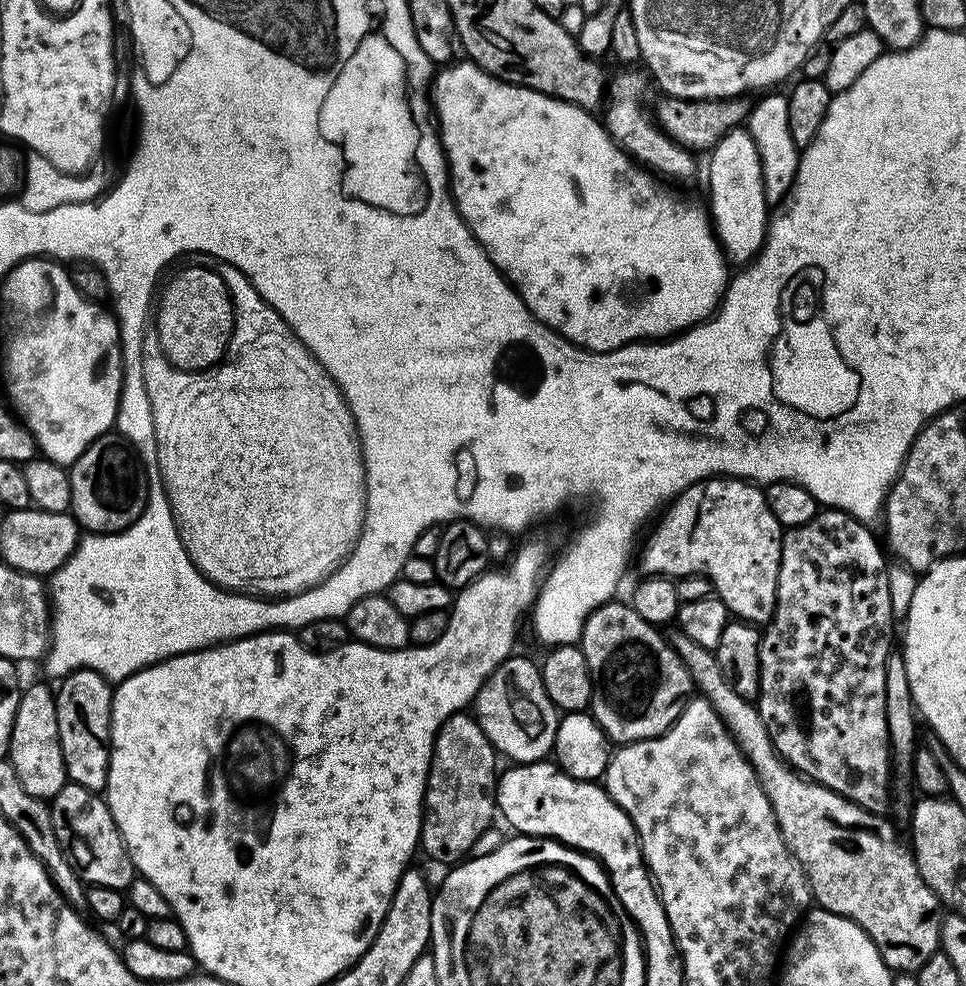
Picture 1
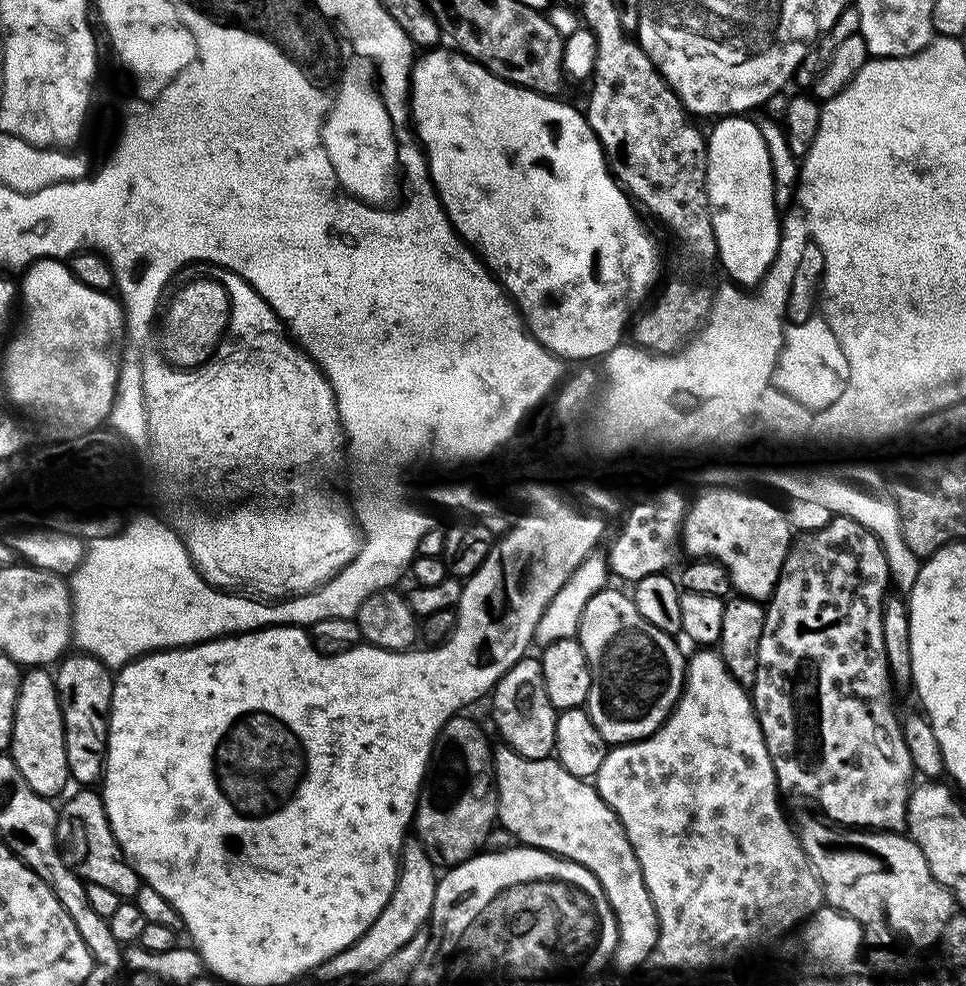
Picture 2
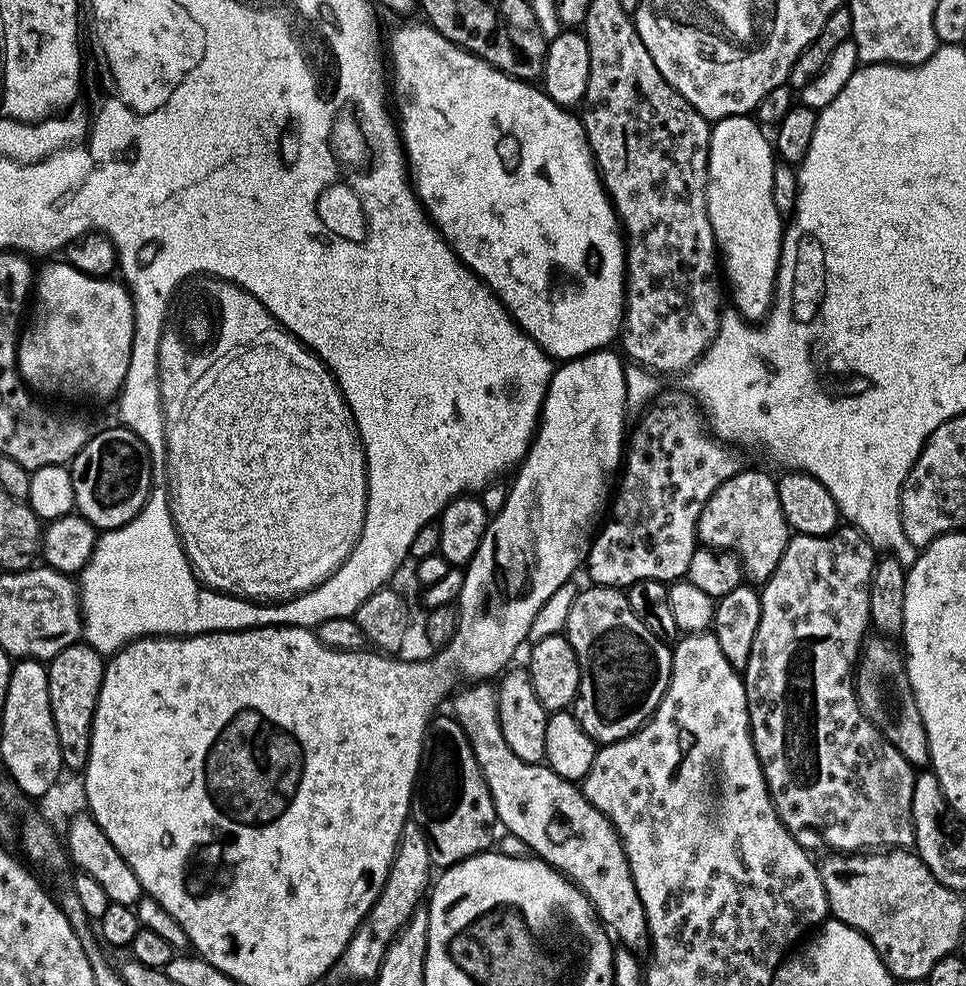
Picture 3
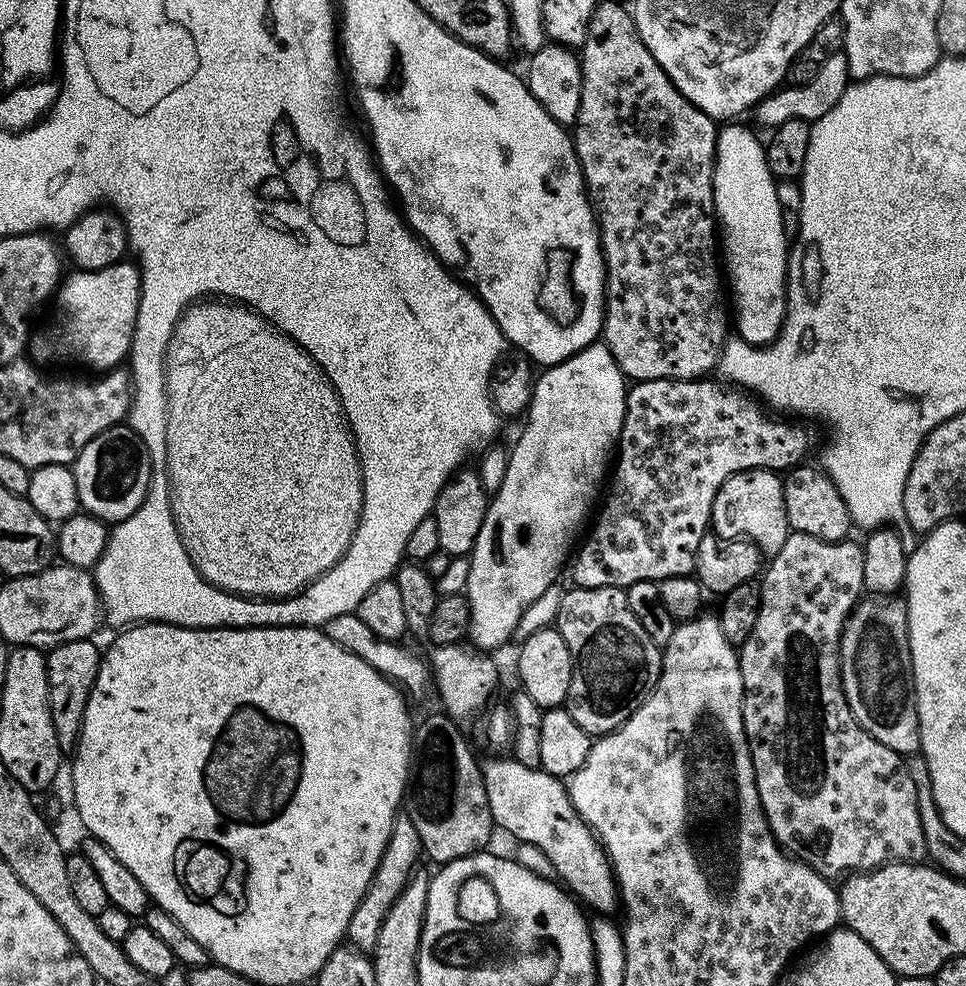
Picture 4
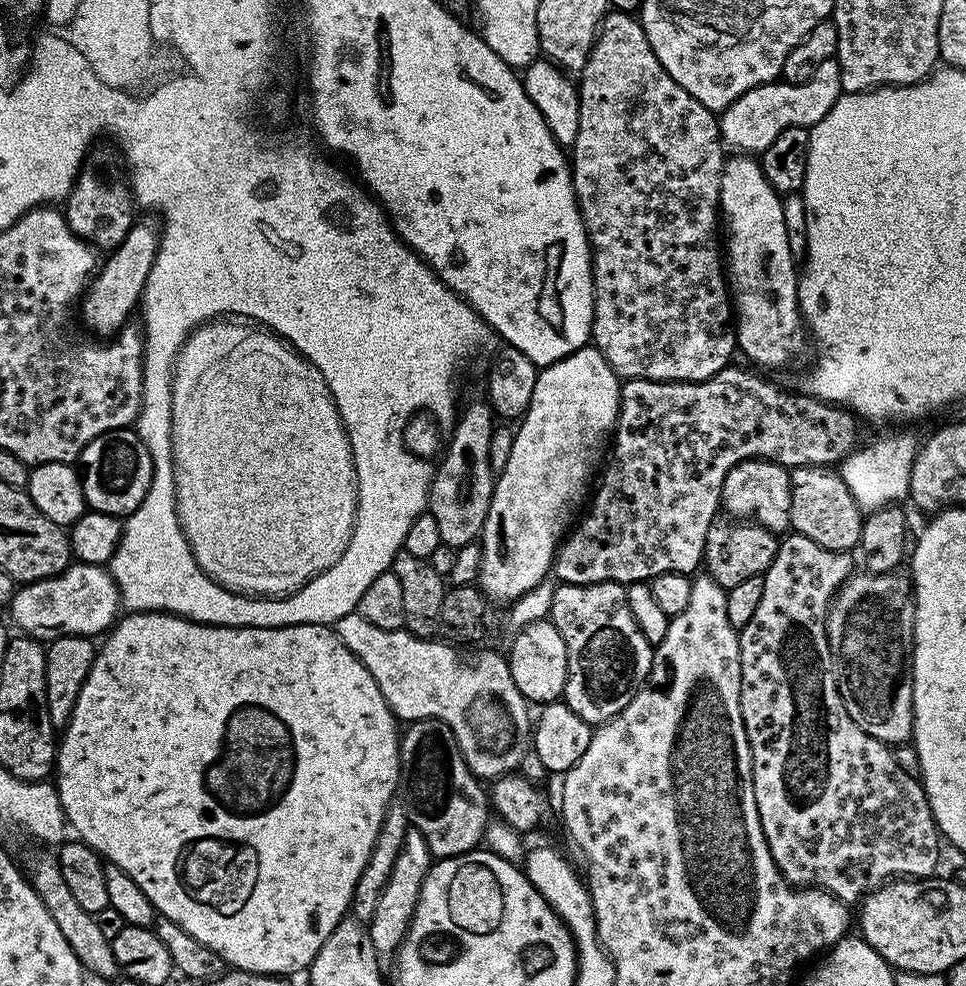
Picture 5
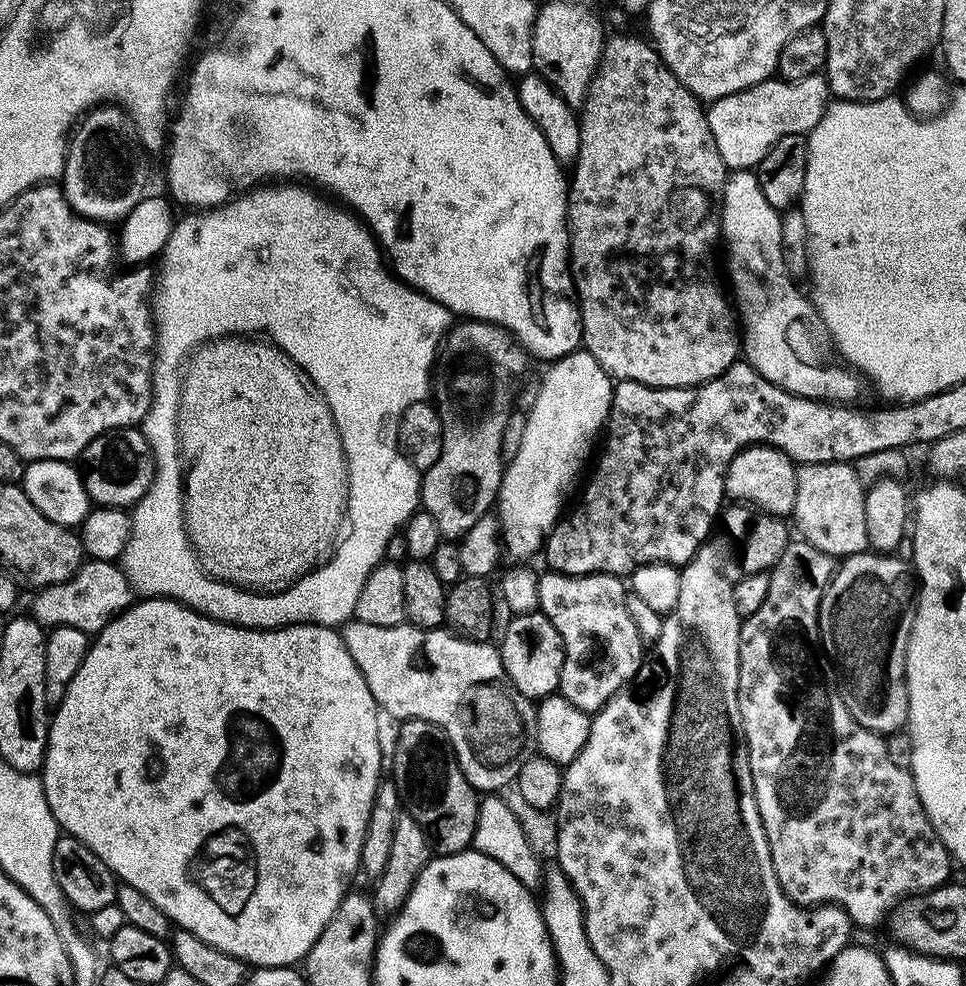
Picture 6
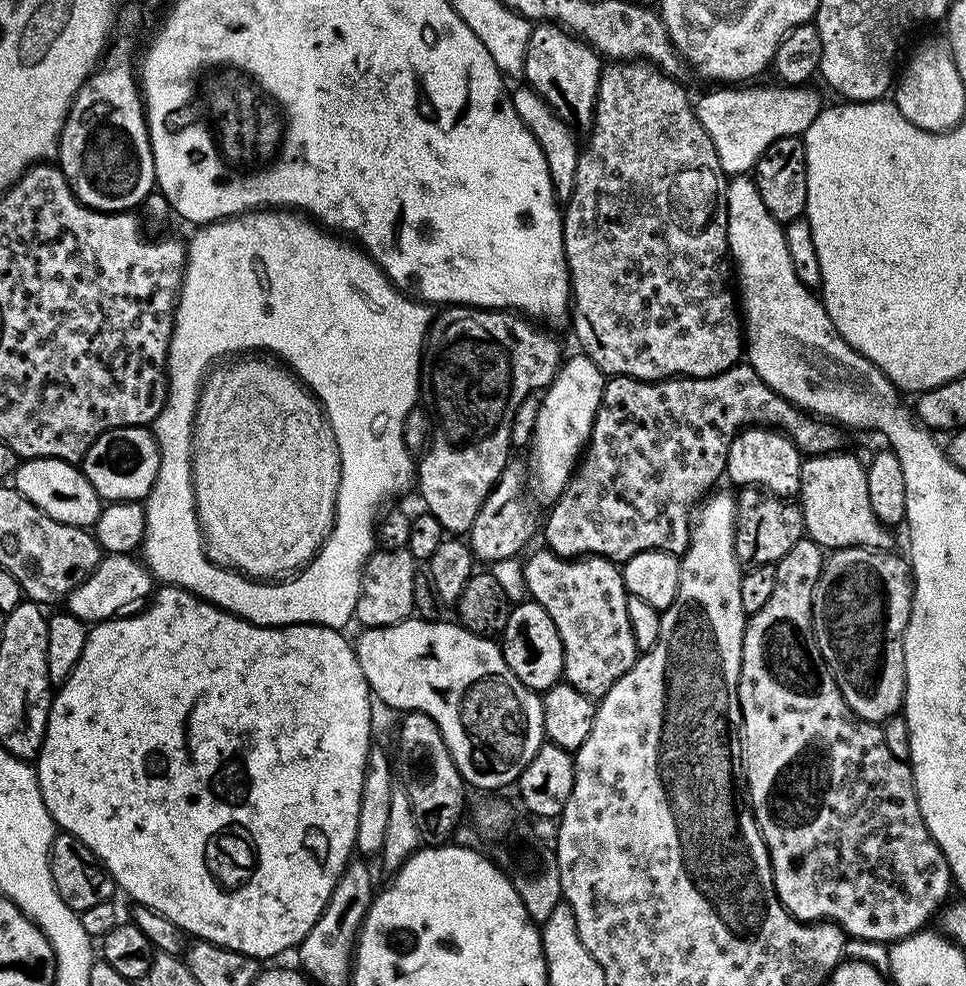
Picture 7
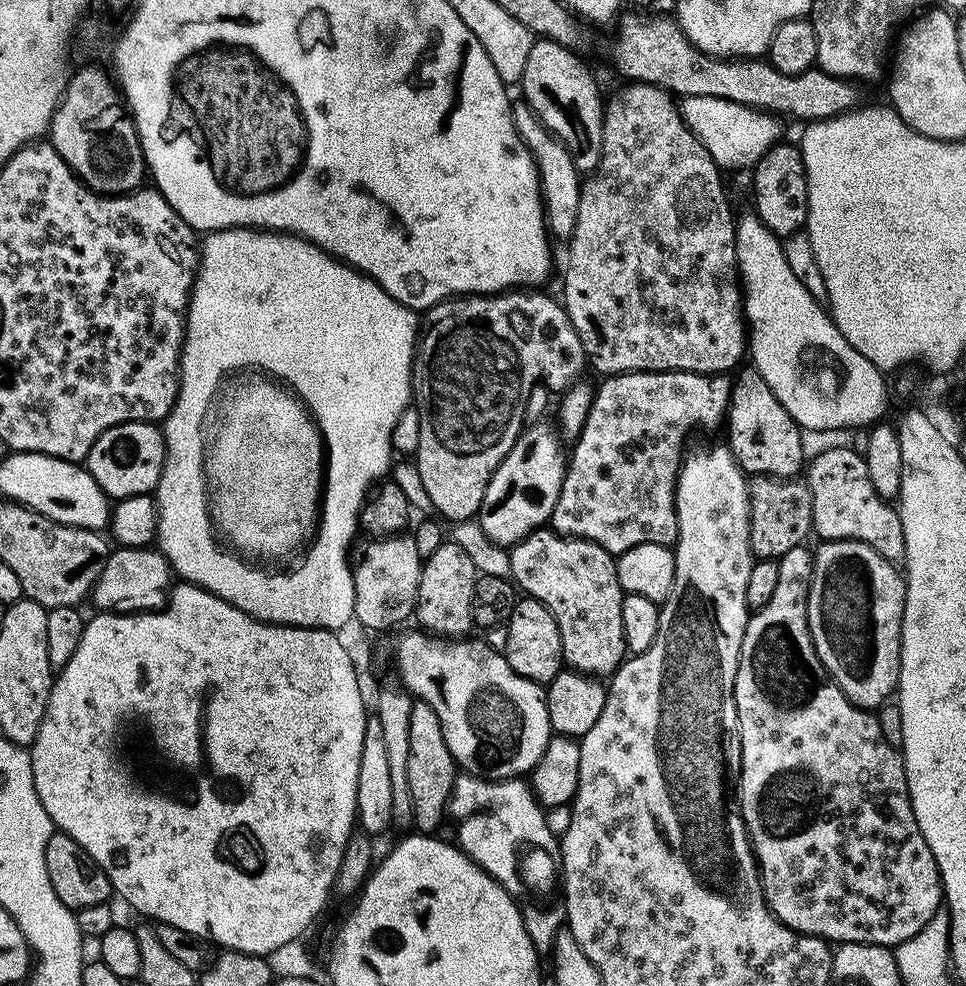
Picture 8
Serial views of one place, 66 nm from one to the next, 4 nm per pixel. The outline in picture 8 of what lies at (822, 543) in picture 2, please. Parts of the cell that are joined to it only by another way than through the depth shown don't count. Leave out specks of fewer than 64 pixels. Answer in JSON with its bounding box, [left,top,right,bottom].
[734,546,944,949]

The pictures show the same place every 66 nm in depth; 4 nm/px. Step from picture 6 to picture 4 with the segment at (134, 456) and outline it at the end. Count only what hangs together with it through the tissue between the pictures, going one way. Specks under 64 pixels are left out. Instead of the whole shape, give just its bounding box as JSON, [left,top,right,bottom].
[71,426,152,526]

